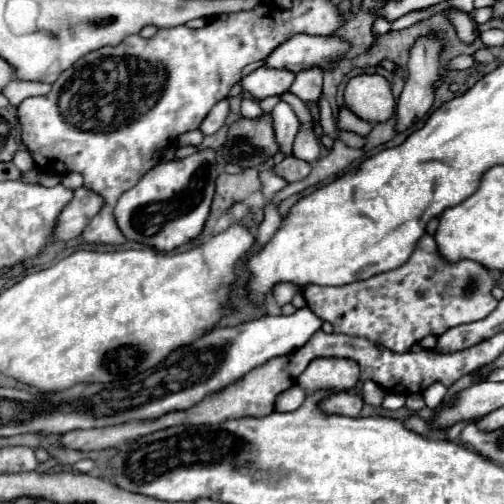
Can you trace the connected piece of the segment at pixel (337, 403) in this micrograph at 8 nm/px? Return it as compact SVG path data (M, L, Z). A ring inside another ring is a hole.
M336 393L336 395L320 401L318 407L322 411L326 411L326 413L358 417L362 407L364 407L364 399L360 395L356 395L356 393Z

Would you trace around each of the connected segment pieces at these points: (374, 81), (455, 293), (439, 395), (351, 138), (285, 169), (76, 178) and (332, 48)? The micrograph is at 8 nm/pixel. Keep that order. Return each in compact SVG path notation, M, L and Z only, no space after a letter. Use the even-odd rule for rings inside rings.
M356 75L344 89L344 103L352 113L370 123L382 123L394 113L394 97L382 75Z
M424 233L414 249L414 253L410 255L410 259L390 271L378 273L370 279L364 281L354 281L350 285L344 287L320 287L320 285L308 285L304 289L304 299L308 303L308 307L322 319L332 323L334 333L344 333L350 337L362 337L368 341L374 341L394 353L406 353L410 351L410 347L418 341L422 341L428 335L440 337L442 333L446 333L450 327L456 325L464 325L464 323L472 323L478 319L488 317L498 301L492 297L492 287L494 287L494 279L490 277L490 273L474 263L474 261L460 261L460 263L446 263L438 251L436 251L436 243L432 239L432 235Z
M432 383L422 395L424 395L426 405L428 405L430 409L436 409L436 407L440 407L440 403L442 403L442 399L444 399L444 395L446 395L446 387L444 387L442 383Z
M342 131L340 139L348 145L348 147L354 147L354 149L362 149L366 145L366 137L358 135L358 133L352 133L352 131Z
M286 157L282 163L274 165L274 173L280 175L280 177L284 177L290 183L304 179L310 171L312 171L310 163L302 161L302 159L296 159L296 157Z
M69 172L62 176L61 183L72 190L76 190L83 186L83 177L76 172Z
M296 35L288 41L280 43L266 59L264 67L278 67L288 69L292 73L300 73L310 67L330 69L334 67L336 59L348 49L348 43L330 35L330 37L310 37L310 35Z

